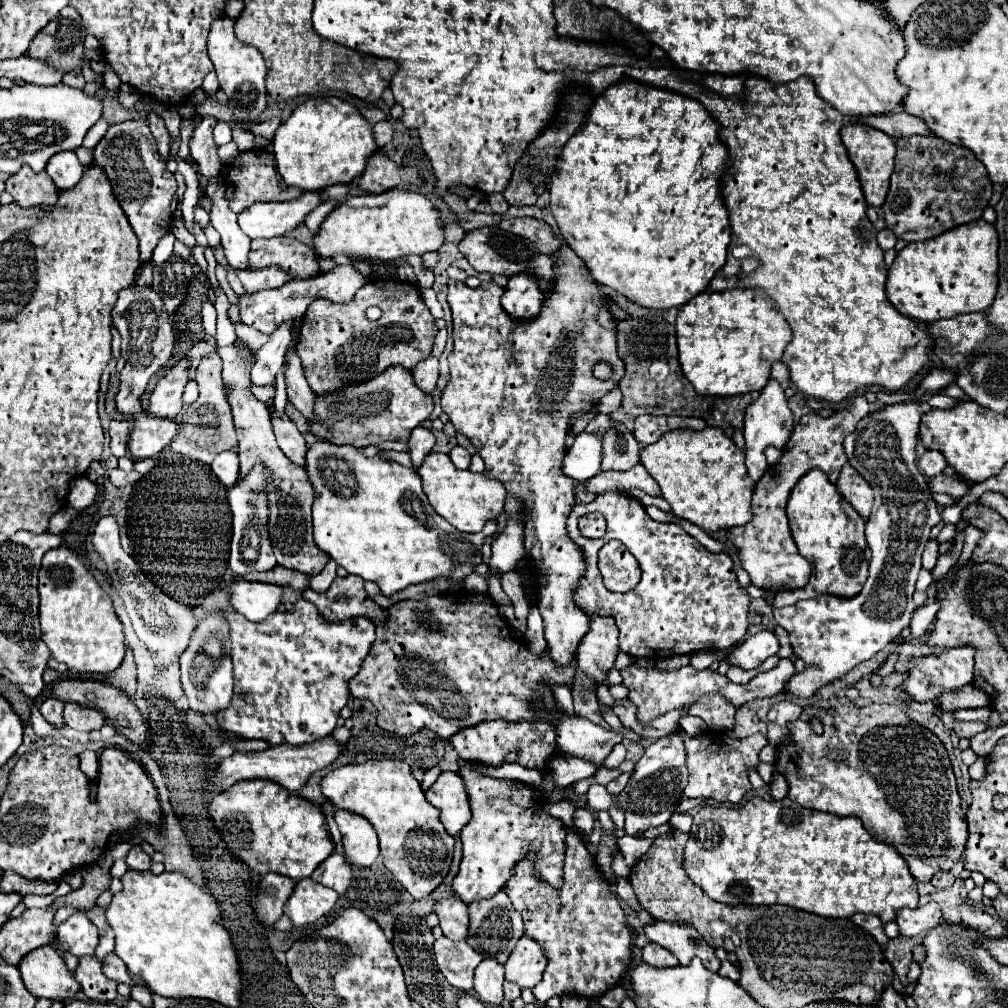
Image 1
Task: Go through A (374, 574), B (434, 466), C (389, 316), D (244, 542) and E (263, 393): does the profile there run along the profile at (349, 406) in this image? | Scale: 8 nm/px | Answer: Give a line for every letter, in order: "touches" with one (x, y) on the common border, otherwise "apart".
A: touches (344, 444)
B: apart
C: touches (366, 380)
D: apart
E: apart

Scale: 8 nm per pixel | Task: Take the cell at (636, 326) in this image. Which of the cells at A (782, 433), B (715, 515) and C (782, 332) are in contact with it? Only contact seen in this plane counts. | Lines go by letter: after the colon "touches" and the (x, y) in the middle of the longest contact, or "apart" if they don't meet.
A: touches (746, 408)
B: touches (716, 427)
C: touches (692, 384)

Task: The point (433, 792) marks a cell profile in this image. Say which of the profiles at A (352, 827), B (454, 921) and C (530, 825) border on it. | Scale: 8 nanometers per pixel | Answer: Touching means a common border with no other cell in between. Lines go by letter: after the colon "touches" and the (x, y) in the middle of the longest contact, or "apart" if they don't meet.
A: apart
B: apart
C: touches (468, 802)

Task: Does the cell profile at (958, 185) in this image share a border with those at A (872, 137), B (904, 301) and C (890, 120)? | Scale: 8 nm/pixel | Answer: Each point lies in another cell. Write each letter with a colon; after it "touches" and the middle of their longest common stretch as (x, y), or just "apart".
A: touches (891, 173)
B: touches (945, 231)
C: touches (913, 135)

